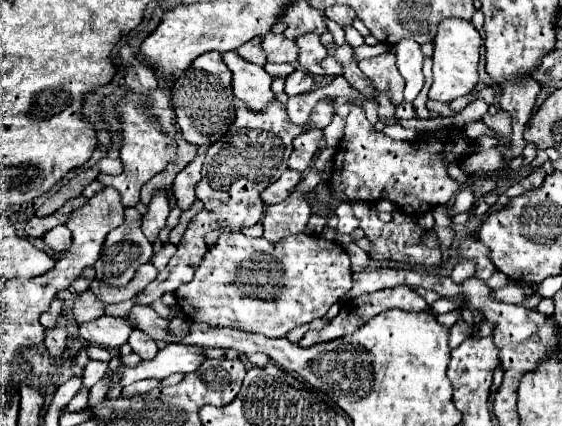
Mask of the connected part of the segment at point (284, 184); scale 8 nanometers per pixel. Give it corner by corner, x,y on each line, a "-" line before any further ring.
285,170
281,174
279,180
275,180
273,184
269,184
263,192
261,192
261,200
263,204
277,204
283,198
287,198
287,194
295,192
295,186
301,182
301,174
295,170

